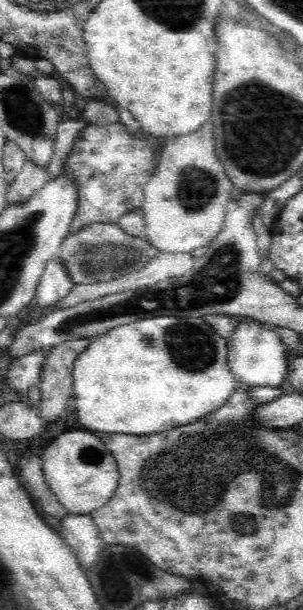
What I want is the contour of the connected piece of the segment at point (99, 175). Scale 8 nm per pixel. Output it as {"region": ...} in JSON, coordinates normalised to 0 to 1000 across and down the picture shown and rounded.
{"region":[[[287,203],[211,266],[211,285],[251,292],[254,348],[231,380],[254,380],[307,364],[386,366],[426,346],[459,343],[475,330],[475,305],[512,285],[518,246],[465,221],[426,218],[413,205]]]}

